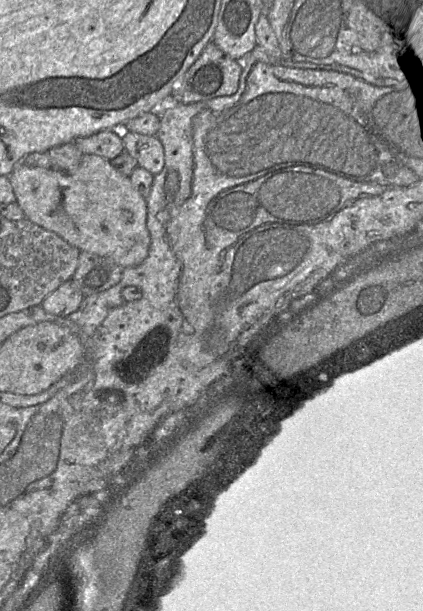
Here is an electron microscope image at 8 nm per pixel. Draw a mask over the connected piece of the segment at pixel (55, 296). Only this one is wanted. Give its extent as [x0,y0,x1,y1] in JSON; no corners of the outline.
[40,279,84,317]

